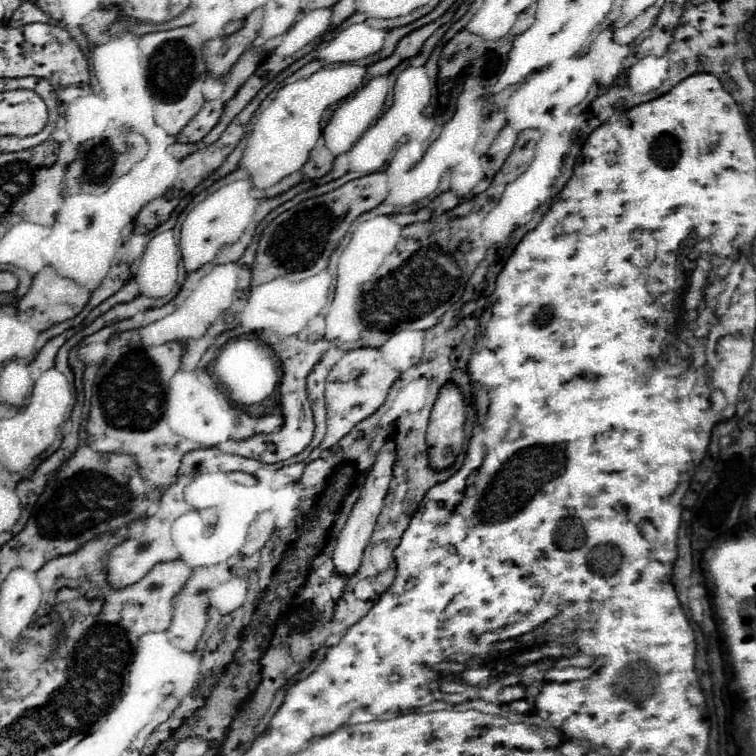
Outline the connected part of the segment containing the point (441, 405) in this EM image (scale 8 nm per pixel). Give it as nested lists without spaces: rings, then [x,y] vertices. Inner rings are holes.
[[[446,382],[436,398],[428,422],[428,454],[434,470],[444,470],[454,464],[464,444],[464,414],[466,400],[454,382]]]

